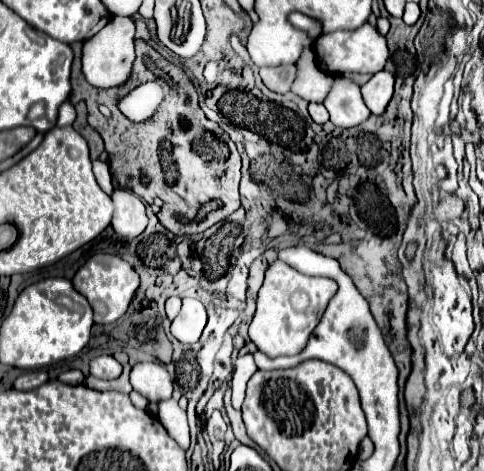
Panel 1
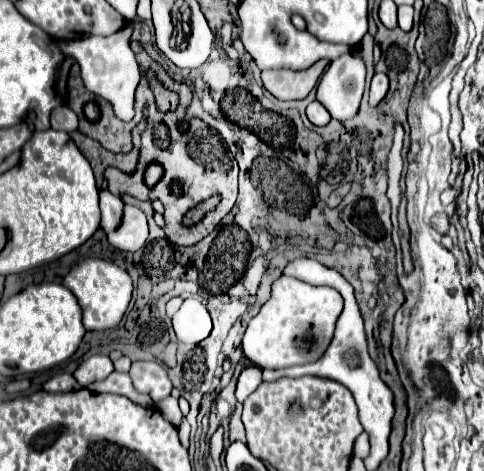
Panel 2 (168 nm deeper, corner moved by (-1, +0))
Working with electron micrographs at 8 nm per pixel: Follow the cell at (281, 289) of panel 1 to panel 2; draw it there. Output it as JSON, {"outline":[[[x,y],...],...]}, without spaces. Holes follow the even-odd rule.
{"outline":[[[282,274],[272,284],[270,300],[260,308],[246,328],[242,340],[244,356],[258,368],[284,368],[318,360],[332,340],[342,304],[344,300],[334,288],[312,286]]]}

